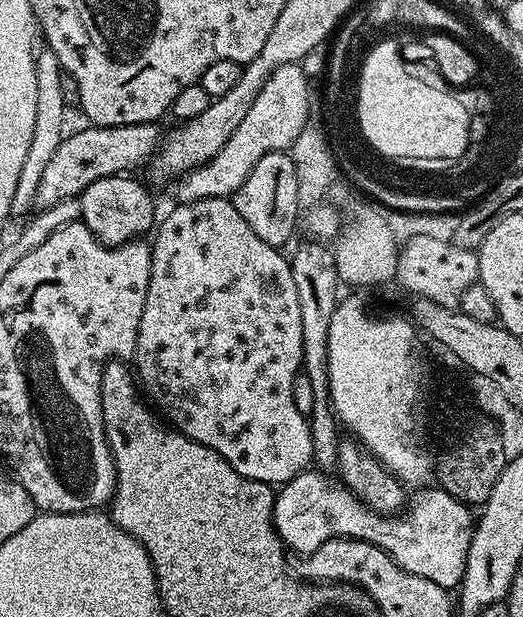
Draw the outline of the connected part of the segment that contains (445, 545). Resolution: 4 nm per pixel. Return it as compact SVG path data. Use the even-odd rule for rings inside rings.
M307 469L301 471L292 481L281 484L280 490L274 497L274 531L282 539L283 548L295 551L295 556L305 557L313 553L316 549L320 549L320 545L324 545L333 539L359 539L368 545L376 545L384 553L388 553L392 557L392 561L396 561L396 565L400 565L400 569L404 569L408 573L416 573L416 577L428 577L428 581L436 581L436 585L447 589L454 589L461 584L462 574L464 573L464 565L468 557L468 545L470 538L474 532L474 523L472 515L470 519L471 508L467 504L461 503L456 497L452 497L447 491L435 489L435 491L426 491L423 495L418 495L409 500L408 506L401 513L396 515L378 515L372 509L368 509L368 505L364 505L364 501L360 501L347 489L346 484L339 481L337 478L331 477L329 474L323 473L318 469Z

